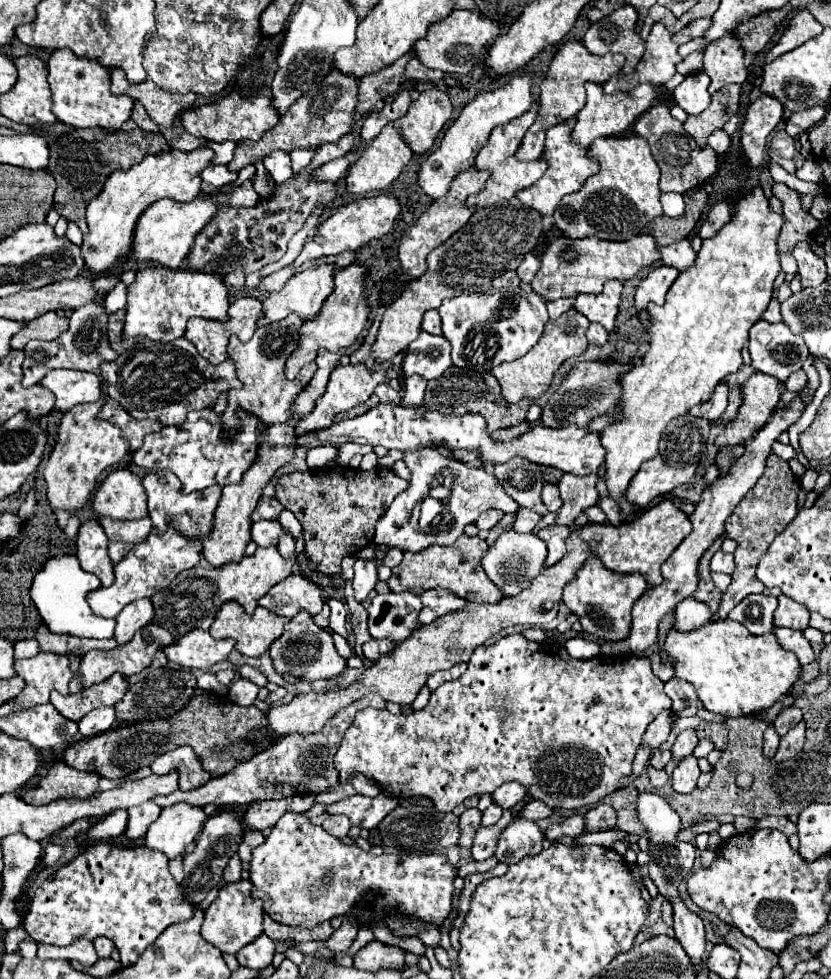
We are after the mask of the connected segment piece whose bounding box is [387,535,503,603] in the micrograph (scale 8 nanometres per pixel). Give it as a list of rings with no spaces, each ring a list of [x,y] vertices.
[[[463,535],[461,539],[455,541],[453,547],[433,545],[433,547],[427,547],[425,551],[419,551],[419,553],[405,551],[401,565],[393,569],[393,575],[387,581],[389,589],[395,593],[411,591],[415,595],[421,595],[423,591],[433,589],[433,587],[447,587],[467,601],[497,603],[499,599],[503,599],[503,593],[497,591],[495,583],[491,583],[491,579],[487,579],[487,573],[481,567],[483,551],[487,551],[487,547],[489,545],[483,539]]]

